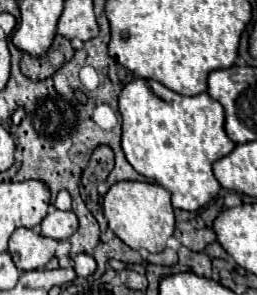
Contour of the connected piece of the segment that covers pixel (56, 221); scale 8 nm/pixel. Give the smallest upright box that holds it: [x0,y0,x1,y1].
[41,208,77,240]

